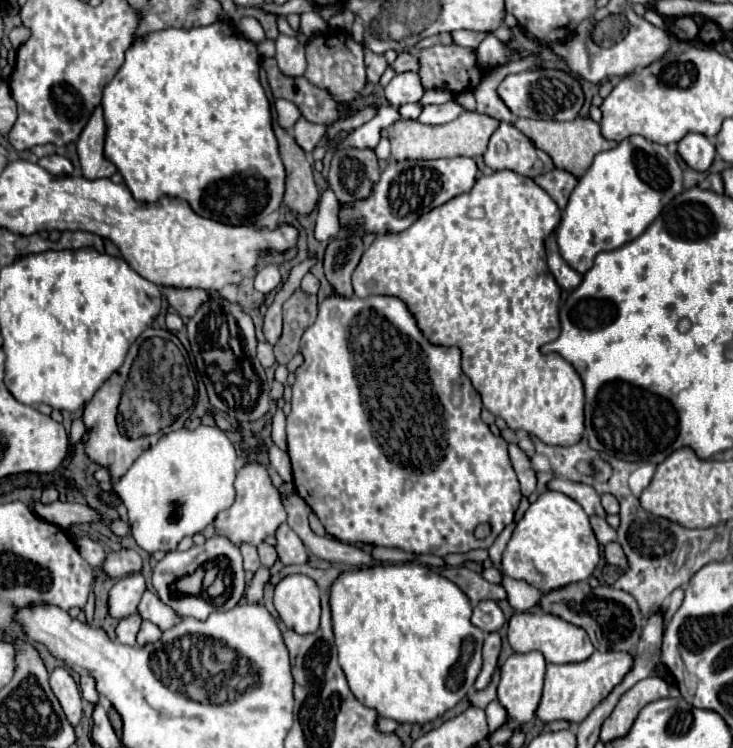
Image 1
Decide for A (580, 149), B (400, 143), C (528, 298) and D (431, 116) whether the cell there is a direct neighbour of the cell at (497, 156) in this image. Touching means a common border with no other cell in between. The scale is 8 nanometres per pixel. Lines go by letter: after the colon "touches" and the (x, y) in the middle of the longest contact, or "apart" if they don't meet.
A: touches (534, 144)
B: touches (489, 138)
C: touches (513, 172)
D: apart

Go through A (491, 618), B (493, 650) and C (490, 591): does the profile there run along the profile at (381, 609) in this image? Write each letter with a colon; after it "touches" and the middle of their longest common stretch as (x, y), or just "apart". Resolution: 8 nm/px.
A: touches (474, 624)
B: touches (482, 662)
C: touches (457, 586)

